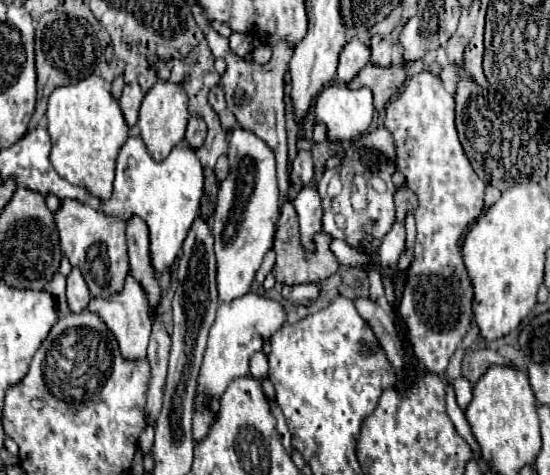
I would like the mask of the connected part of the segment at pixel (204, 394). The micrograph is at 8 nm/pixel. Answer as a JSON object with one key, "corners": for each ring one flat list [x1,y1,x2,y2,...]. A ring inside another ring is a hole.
{"corners":[[247,293,231,303,219,305,217,319,211,327,207,351,203,357,201,371,199,371,195,411,203,411,203,409,207,409,211,399,219,399,235,377,247,377,249,359,255,351,261,349,263,335,273,335,283,325,283,321,285,321,283,307,277,301,259,297,255,293]]}

